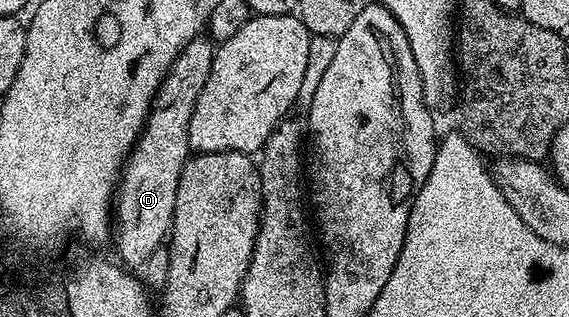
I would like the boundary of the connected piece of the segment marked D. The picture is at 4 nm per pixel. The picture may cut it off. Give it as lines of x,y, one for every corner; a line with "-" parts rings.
199,35
179,51
175,63
167,71
163,83
159,87
157,96
153,98
153,105
149,109
149,117
145,121
139,139
133,144
125,166
121,168
121,180
115,194
115,220
111,225
111,241
117,244
117,253
121,256
120,264
125,267
140,267
154,251
162,248
173,228
173,212
175,211
175,195
179,191
179,175
183,171
186,161
191,156
189,148
189,124
191,115
195,111
195,103
207,83
207,75
211,75
214,42
208,36

